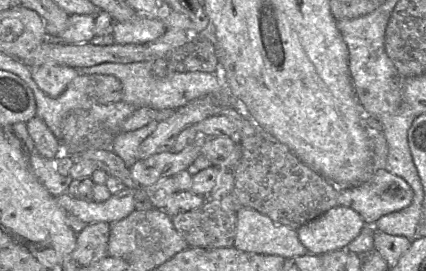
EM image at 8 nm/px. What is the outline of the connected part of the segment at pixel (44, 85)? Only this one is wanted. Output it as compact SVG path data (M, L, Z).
M43 64L30 67L30 70L37 85L52 98L59 97L79 75L76 68L58 64Z

